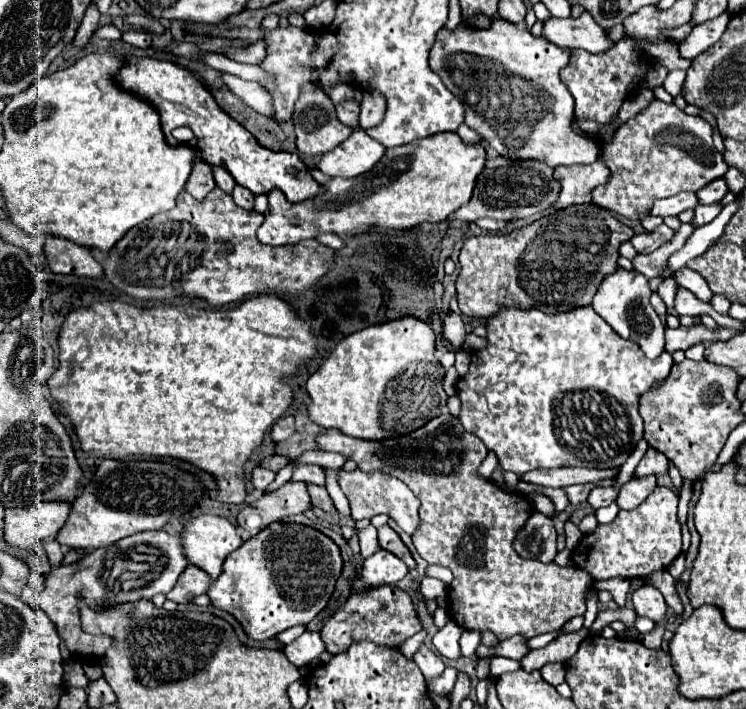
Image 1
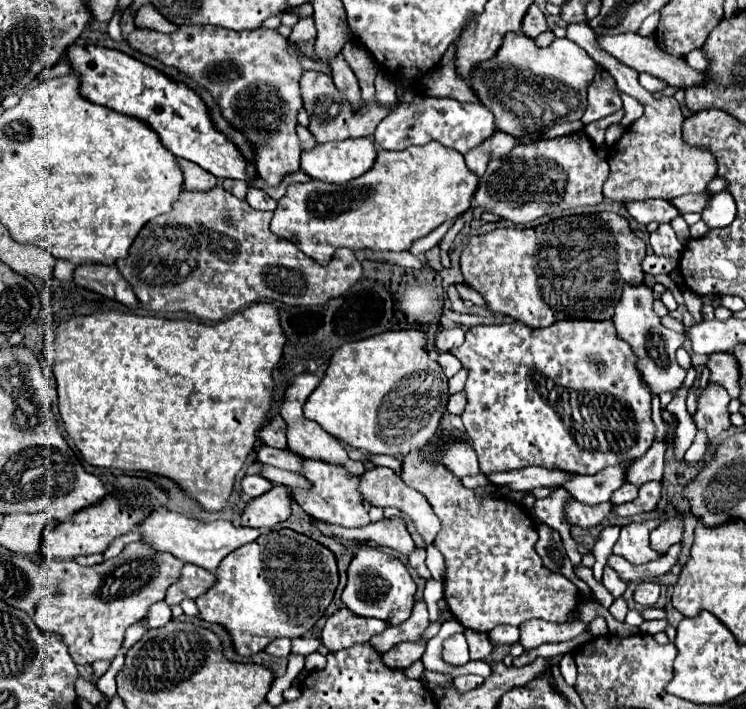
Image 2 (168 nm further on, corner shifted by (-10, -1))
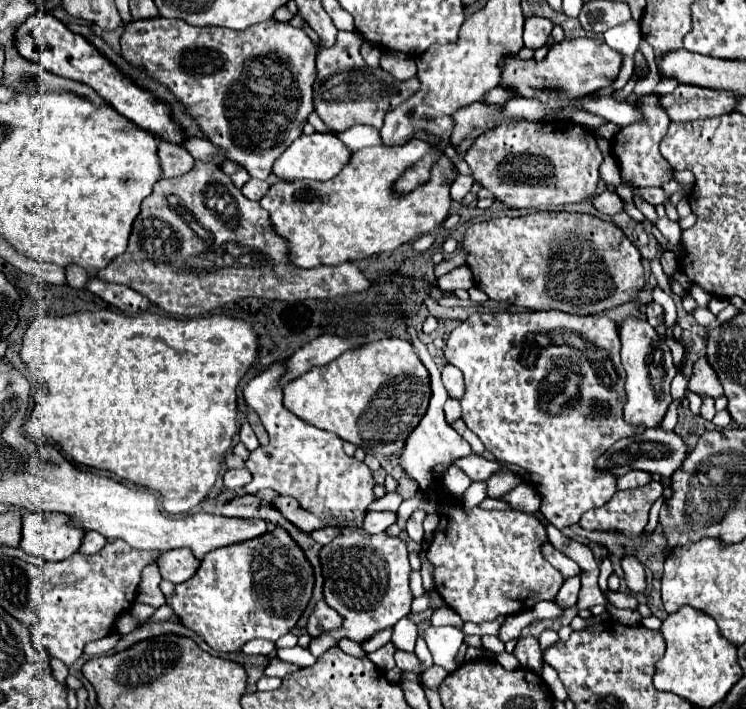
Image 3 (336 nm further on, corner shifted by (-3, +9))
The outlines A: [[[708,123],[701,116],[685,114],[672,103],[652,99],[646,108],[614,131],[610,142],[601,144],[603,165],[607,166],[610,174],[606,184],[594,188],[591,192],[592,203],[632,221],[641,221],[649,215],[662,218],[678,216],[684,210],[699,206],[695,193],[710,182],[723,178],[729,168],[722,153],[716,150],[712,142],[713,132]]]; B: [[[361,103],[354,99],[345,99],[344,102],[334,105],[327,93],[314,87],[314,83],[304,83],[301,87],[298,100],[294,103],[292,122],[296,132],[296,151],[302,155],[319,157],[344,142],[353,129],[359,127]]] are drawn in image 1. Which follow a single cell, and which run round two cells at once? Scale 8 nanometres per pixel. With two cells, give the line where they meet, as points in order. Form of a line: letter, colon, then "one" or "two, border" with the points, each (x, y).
A: two, border (694, 193), (680, 192), (672, 196), (661, 197), (649, 207), (647, 211), (649, 214)
B: two, border (335, 105), (336, 116), (343, 123), (353, 128)

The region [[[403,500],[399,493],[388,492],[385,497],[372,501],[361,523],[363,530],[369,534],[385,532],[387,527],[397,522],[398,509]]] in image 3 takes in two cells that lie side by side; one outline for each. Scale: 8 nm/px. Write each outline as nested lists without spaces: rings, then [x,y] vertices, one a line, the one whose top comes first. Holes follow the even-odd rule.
[[[388,492],[383,498],[377,498],[377,500],[370,503],[368,510],[390,510],[390,512],[398,511],[399,506],[403,501],[403,497],[397,492]]]
[[[368,510],[366,517],[363,518],[361,526],[366,533],[376,534],[385,532],[397,522],[398,511],[390,512],[390,510]]]

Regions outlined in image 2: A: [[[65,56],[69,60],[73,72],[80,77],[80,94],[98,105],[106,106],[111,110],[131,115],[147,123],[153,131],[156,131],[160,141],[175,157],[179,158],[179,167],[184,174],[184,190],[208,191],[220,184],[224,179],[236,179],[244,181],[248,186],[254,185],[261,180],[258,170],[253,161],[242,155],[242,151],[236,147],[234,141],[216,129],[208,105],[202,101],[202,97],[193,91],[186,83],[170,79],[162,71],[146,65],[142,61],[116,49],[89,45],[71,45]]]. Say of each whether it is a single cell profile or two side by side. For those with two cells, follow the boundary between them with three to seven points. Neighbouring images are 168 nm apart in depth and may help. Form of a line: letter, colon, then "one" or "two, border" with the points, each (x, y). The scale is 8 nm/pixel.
A: two, border (179, 159), (186, 158), (191, 160), (220, 180)

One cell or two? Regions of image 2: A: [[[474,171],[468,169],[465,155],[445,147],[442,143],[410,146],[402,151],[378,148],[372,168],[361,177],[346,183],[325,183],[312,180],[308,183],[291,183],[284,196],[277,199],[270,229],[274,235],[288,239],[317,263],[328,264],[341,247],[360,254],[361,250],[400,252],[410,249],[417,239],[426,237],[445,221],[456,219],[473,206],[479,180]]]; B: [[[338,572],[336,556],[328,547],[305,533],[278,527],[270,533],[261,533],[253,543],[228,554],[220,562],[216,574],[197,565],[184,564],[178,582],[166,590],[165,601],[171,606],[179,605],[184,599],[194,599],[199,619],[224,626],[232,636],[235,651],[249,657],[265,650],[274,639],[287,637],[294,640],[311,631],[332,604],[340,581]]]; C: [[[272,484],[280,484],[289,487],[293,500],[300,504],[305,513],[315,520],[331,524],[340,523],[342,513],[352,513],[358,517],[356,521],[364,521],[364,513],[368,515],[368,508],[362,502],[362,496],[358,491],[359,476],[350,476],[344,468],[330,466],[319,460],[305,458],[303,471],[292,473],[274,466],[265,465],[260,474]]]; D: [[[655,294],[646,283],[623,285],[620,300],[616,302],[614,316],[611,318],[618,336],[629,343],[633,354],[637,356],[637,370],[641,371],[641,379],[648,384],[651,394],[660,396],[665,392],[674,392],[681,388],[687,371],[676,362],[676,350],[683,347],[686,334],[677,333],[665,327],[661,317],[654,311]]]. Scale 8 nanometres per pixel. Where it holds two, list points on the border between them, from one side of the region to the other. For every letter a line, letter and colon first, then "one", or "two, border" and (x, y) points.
A: one
B: two, border (215, 574), (214, 584), (194, 599)
C: two, border (300, 474), (310, 486), (307, 488), (292, 487), (290, 489)
D: one

